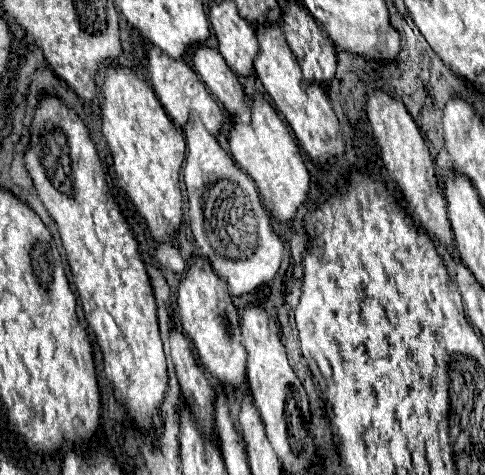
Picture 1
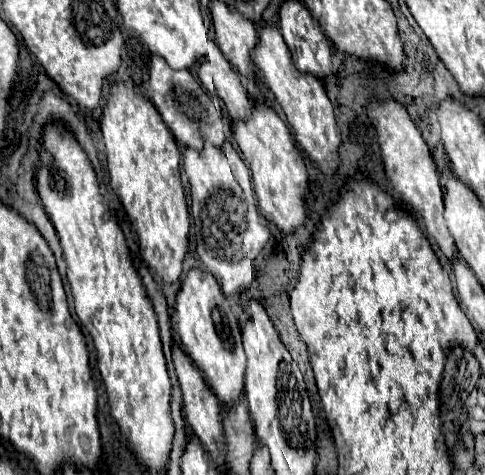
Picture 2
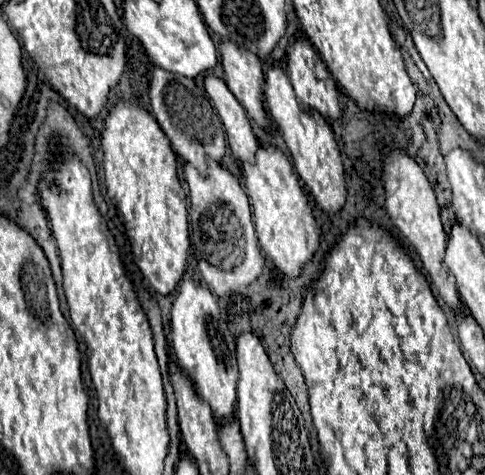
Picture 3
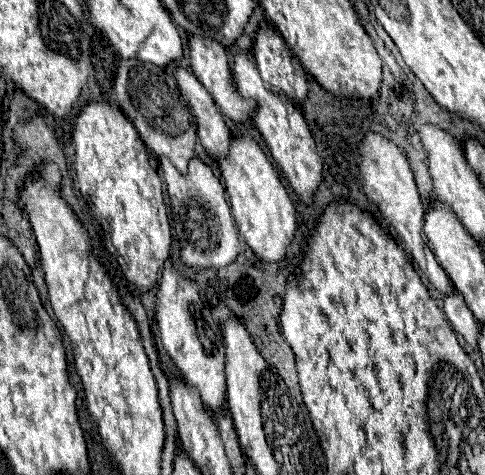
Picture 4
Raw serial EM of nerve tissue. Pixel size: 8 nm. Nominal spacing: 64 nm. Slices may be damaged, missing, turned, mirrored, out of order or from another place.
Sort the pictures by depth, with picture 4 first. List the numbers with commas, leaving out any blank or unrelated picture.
4, 3, 2, 1

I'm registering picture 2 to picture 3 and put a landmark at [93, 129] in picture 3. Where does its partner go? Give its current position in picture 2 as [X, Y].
[91, 120]

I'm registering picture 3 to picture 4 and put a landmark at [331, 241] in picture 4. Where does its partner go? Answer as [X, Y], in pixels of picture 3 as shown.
[349, 261]

